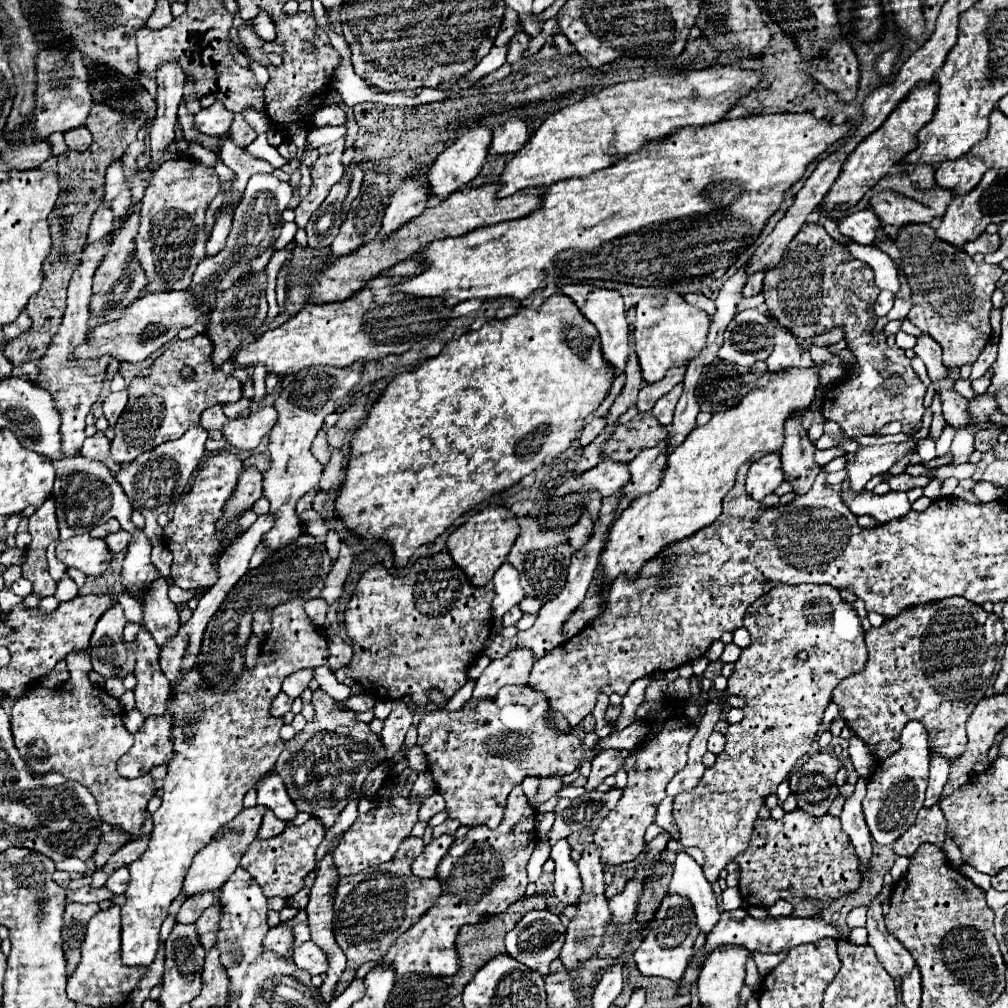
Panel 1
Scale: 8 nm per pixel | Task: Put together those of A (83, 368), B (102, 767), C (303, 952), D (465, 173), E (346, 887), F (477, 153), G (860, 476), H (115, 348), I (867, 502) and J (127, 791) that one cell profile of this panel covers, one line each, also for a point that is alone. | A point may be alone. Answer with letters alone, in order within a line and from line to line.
A
B J
C
D F
E
G
H
I

